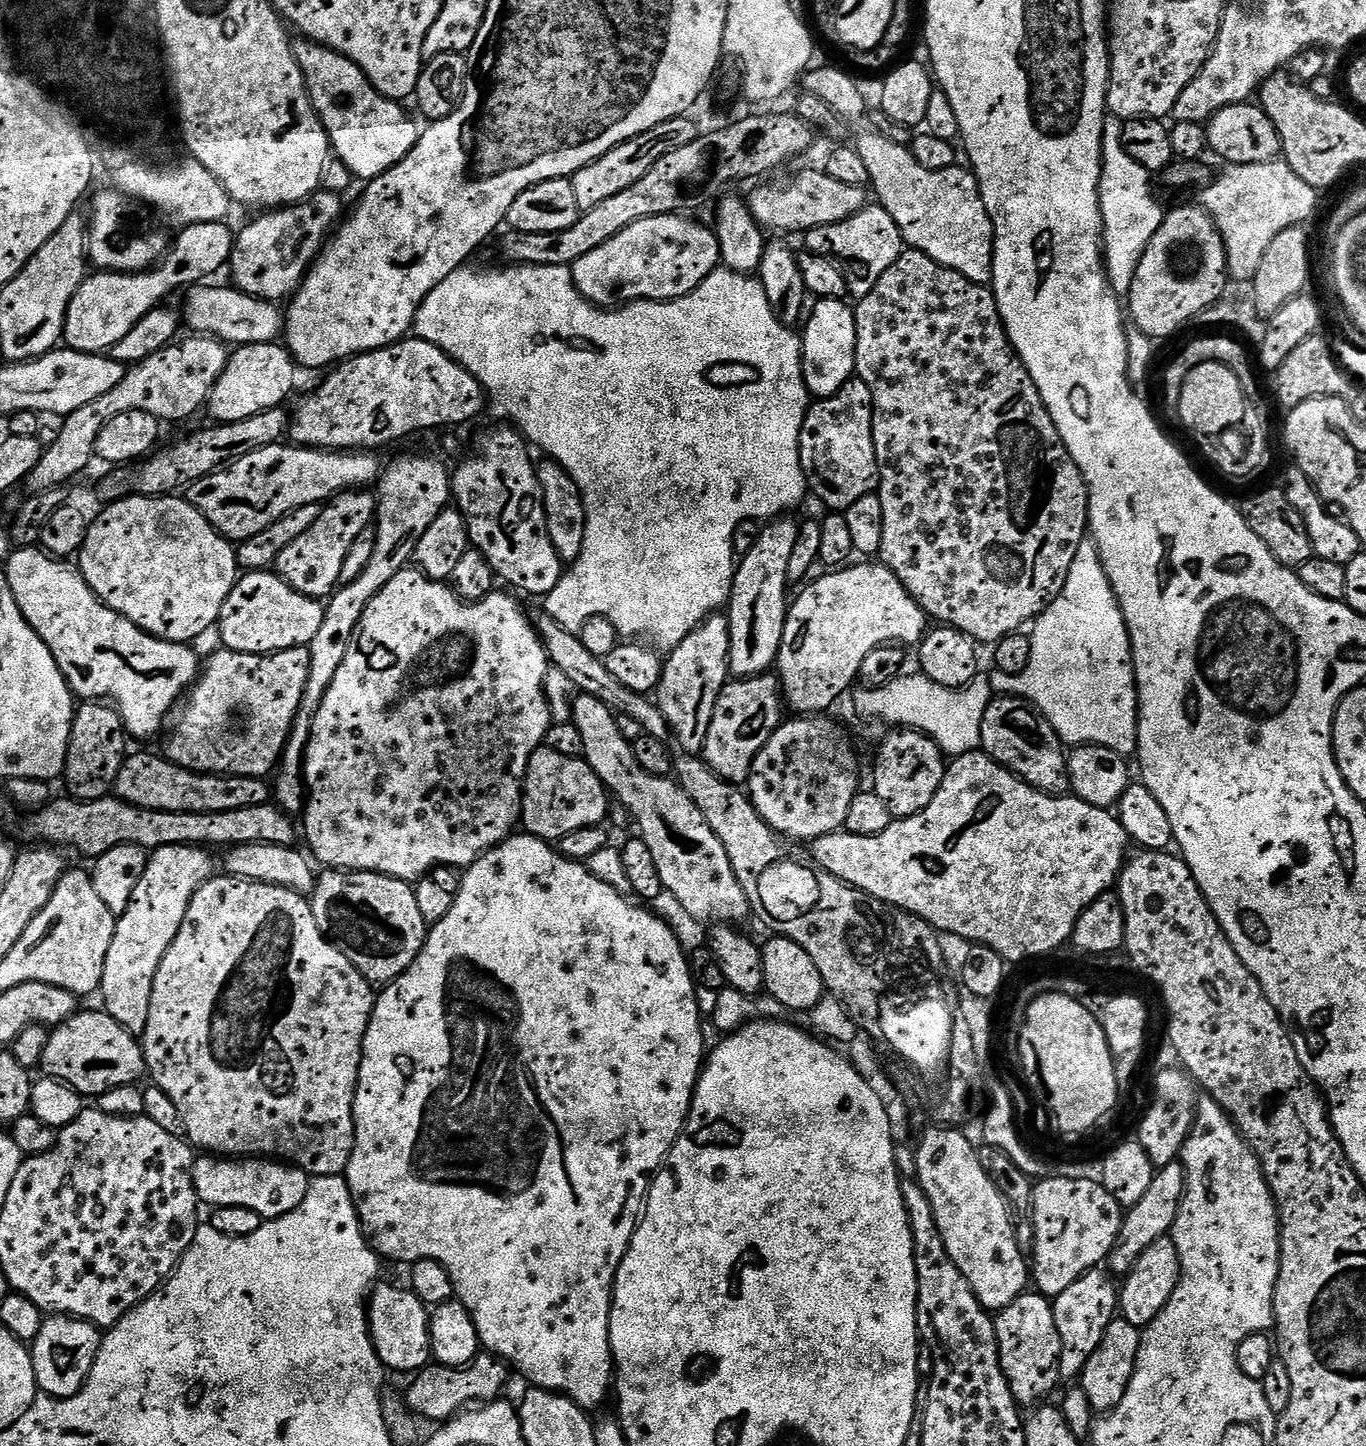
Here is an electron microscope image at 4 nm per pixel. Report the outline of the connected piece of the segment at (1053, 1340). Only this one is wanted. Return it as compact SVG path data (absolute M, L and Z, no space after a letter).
M1036 1290L1025 1291L1023 1296L1019 1296L1013 1304L998 1313L995 1322L1002 1370L1017 1405L1036 1406L1047 1401L1044 1399L1055 1390L1056 1383L1062 1380L1062 1342L1058 1338L1058 1326L1054 1326L1052 1300Z

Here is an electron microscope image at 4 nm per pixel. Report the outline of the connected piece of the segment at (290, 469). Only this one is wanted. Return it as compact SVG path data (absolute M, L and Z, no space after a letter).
M281 442L266 446L266 450L254 450L254 454L246 454L246 458L189 484L186 498L226 539L239 542L262 534L266 526L302 506L323 505L342 492L375 485L382 471L376 456L368 450L329 452Z

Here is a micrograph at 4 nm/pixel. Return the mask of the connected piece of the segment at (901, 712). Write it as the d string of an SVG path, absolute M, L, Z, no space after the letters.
M901 674L889 684L877 688L860 686L856 692L856 712L868 720L881 720L900 730L923 732L944 751L945 757L955 758L980 748L982 718L986 706L994 698L994 684L984 674L978 674L967 688L947 688L929 676Z

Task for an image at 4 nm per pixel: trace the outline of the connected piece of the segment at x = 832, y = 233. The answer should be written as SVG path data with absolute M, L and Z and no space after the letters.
M865 206L858 214L854 214L849 220L844 220L840 224L811 228L806 234L806 240L808 240L807 251L835 260L840 265L848 283L849 293L856 298L870 294L878 278L882 278L882 274L886 274L886 270L890 270L890 266L894 266L894 262L898 262L898 258L906 251L904 237L900 235L894 218L890 218L888 211L879 206Z

